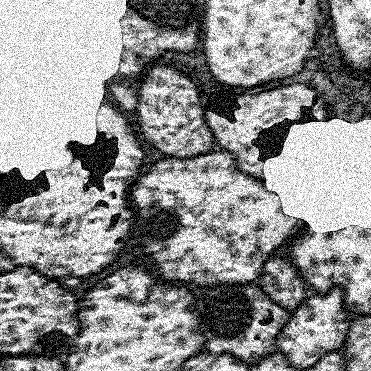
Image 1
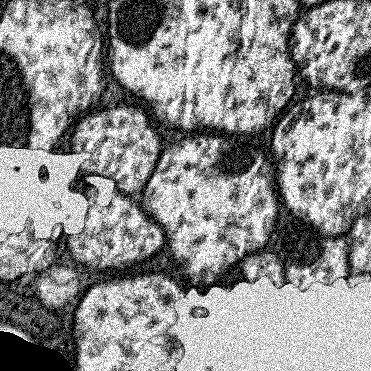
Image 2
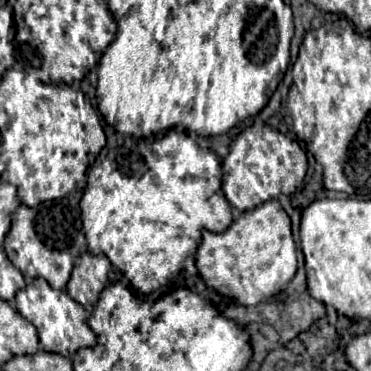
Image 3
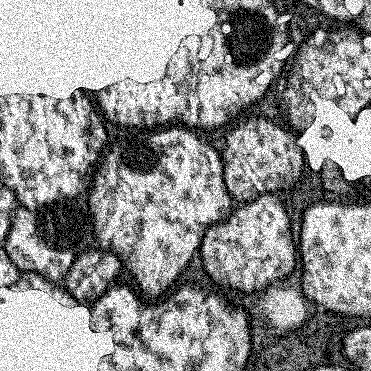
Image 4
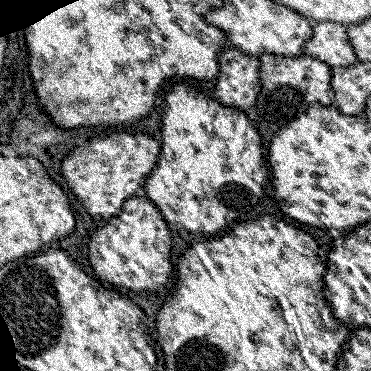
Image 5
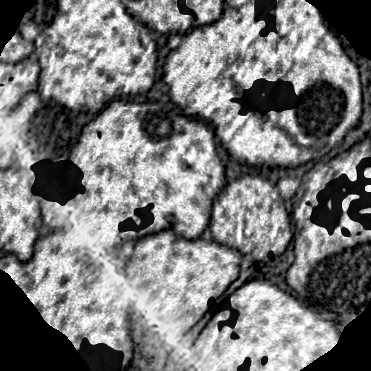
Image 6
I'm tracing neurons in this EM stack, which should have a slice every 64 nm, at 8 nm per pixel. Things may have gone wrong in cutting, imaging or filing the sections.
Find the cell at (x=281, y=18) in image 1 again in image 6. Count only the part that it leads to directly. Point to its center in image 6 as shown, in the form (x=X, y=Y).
(x=272, y=350)

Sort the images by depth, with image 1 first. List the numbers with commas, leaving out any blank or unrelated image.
1, 6, 3, 4, 2, 5

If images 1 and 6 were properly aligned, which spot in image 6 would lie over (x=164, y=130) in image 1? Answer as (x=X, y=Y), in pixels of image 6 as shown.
(x=249, y=205)

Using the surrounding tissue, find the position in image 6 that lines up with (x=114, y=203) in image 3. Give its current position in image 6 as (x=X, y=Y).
(x=114, y=146)

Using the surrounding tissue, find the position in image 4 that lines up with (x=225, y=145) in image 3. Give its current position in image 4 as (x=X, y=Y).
(x=222, y=139)

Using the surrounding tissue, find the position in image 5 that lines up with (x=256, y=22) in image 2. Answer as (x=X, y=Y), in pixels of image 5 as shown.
(x=302, y=324)

